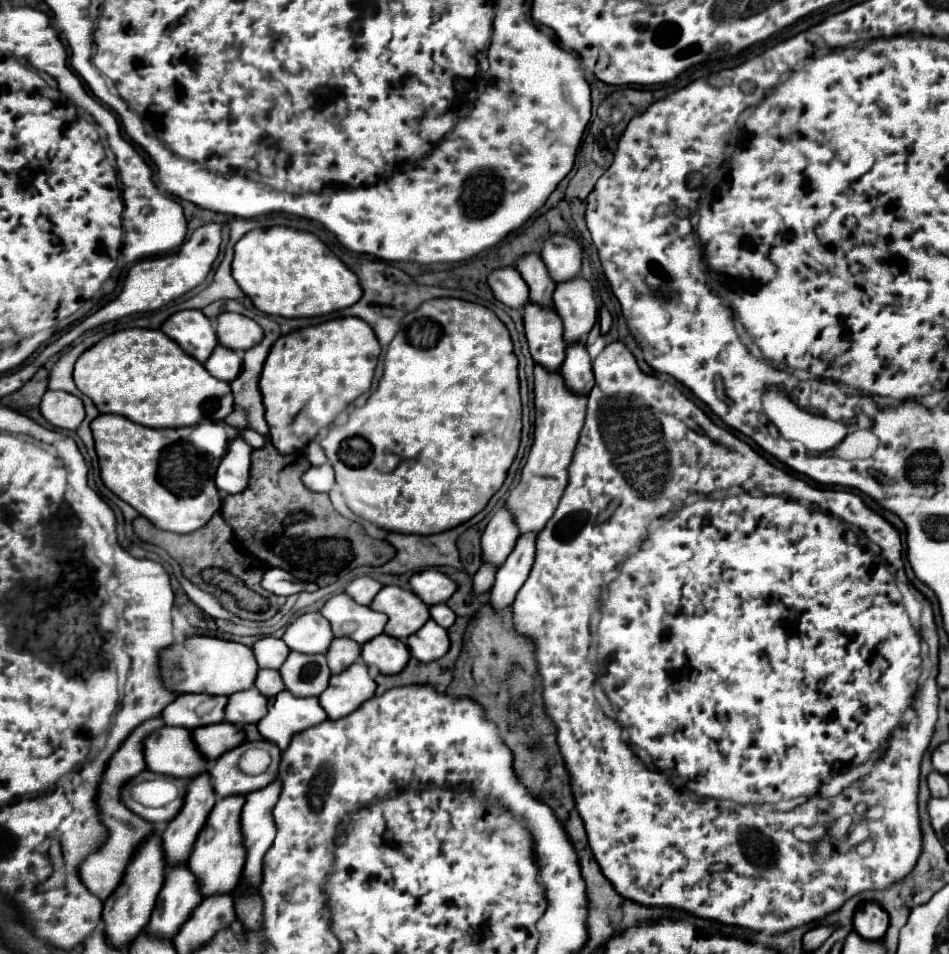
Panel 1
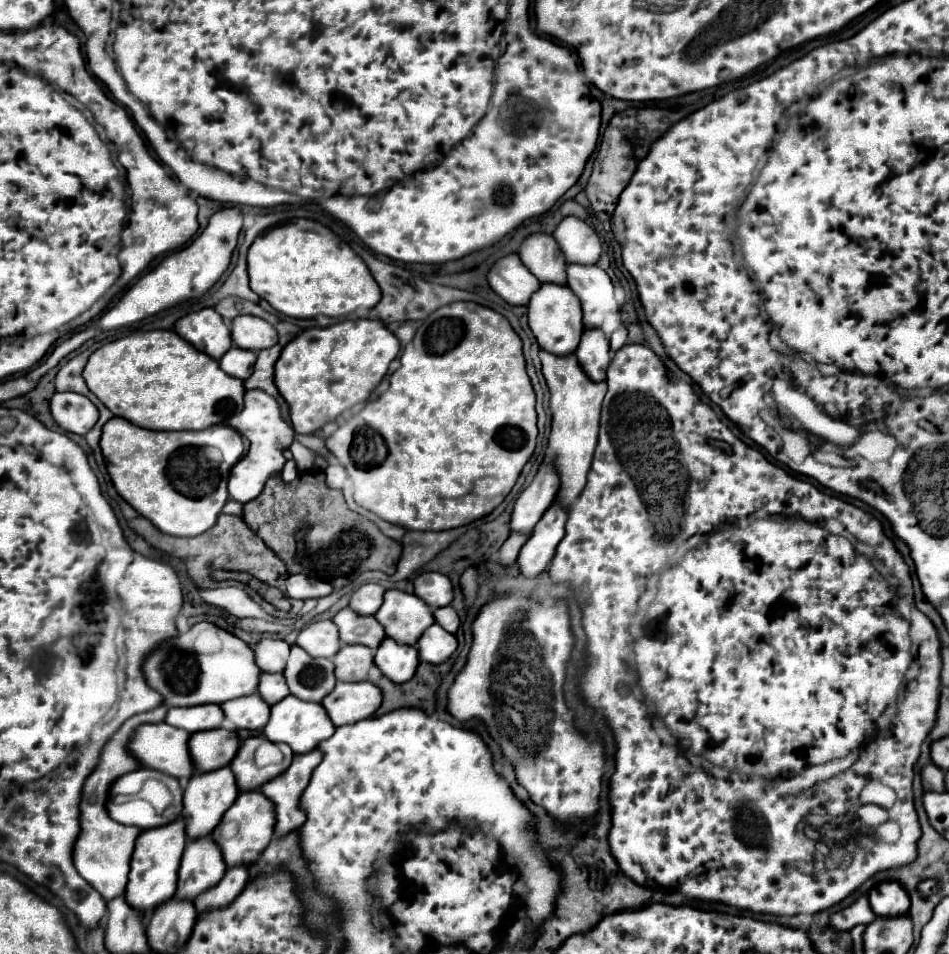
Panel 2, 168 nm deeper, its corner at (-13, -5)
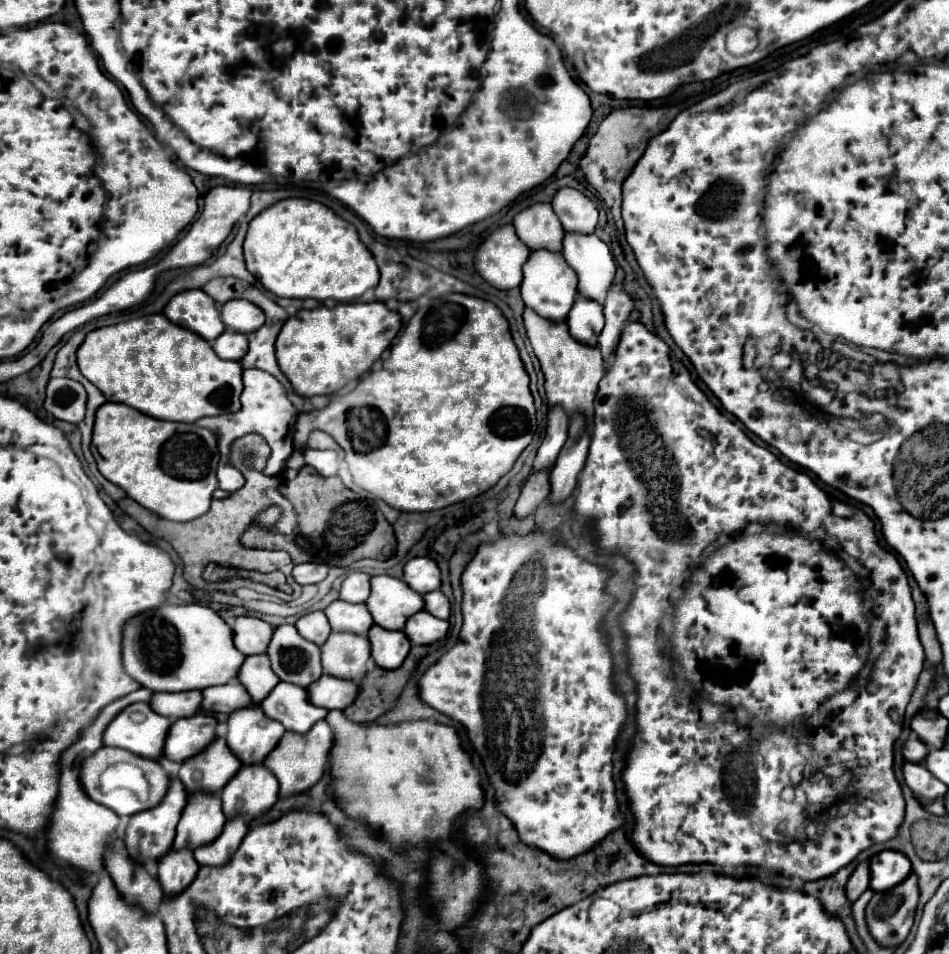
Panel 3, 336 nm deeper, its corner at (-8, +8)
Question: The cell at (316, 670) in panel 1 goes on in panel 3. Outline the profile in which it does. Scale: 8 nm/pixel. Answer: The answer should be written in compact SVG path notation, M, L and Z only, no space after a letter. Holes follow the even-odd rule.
M292 624L274 628L266 656L276 676L284 682L306 688L322 676L320 648L304 640Z

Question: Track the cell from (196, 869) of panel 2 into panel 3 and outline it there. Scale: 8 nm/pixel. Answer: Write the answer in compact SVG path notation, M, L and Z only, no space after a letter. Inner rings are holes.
M194 792L188 798L188 804L182 812L182 818L176 828L176 838L172 848L190 848L210 844L222 832L226 816L222 810L222 798L218 792Z

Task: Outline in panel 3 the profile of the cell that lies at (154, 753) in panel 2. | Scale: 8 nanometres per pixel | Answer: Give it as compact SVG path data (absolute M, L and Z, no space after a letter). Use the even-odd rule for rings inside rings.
M150 704L126 706L104 730L104 746L124 748L144 758L158 758L172 720L150 710Z

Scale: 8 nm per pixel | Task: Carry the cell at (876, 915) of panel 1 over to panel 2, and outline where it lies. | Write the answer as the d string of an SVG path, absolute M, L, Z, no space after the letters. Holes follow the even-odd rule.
M883 883L869 893L869 905L877 917L901 917L909 911L909 899L899 883Z

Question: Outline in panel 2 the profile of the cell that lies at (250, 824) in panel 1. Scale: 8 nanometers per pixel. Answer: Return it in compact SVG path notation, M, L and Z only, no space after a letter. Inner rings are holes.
M317 749L311 753L295 755L295 763L287 769L287 775L279 775L263 787L263 795L275 805L275 837L283 837L303 825L303 811L299 811L299 795L305 791L311 771L321 763Z

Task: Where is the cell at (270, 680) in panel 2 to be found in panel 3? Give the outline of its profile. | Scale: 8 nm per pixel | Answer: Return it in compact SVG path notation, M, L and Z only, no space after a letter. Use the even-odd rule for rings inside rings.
M266 654L248 656L238 670L238 682L246 688L252 702L262 702L270 690L280 682L278 676L270 670L270 662L266 662Z

